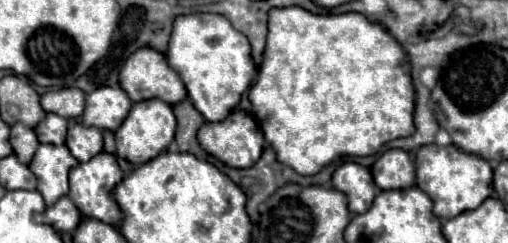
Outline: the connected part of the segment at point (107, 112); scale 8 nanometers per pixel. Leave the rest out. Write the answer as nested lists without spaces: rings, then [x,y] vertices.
[[[98,88],[86,96],[82,124],[114,132],[122,124],[122,118],[126,118],[126,114],[130,112],[130,106],[132,102],[122,88]]]

